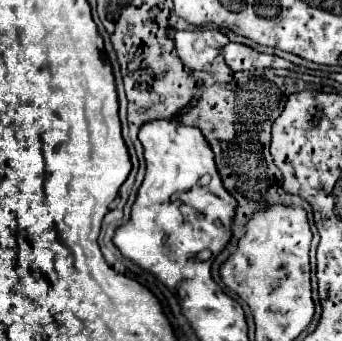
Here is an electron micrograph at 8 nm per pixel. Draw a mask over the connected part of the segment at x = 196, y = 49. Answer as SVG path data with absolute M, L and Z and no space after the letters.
M215 28L175 34L177 56L191 70L207 68L221 54L221 50L227 42L229 42L229 38Z

